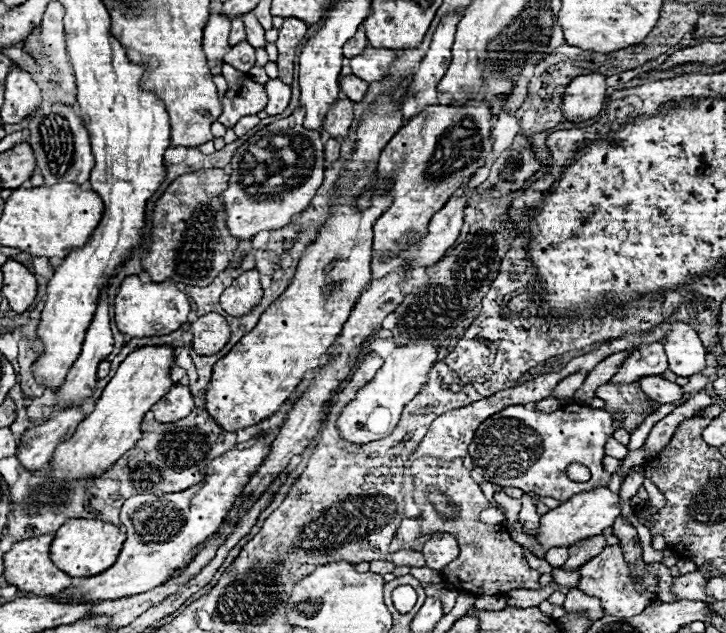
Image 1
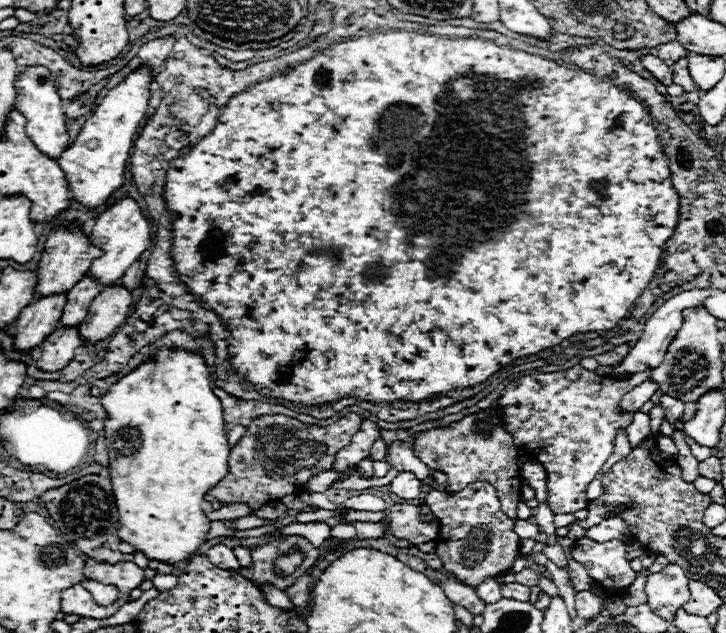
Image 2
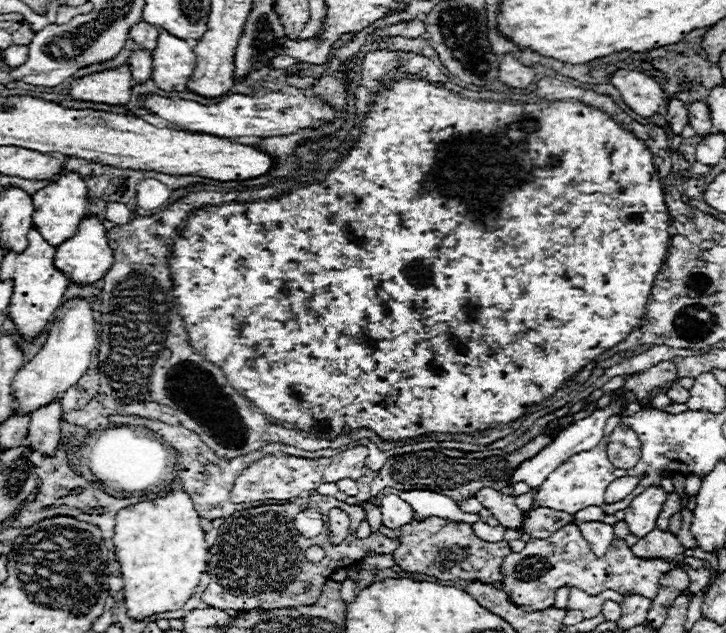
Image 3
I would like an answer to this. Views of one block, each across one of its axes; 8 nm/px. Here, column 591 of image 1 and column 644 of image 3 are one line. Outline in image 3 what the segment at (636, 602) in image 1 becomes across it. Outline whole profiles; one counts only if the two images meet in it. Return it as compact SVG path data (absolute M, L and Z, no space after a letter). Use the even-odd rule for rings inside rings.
M566 524L566 528L560 528L544 540L530 538L522 552L508 554L500 564L498 588L506 592L510 602L530 612L554 606L554 596L560 586L574 586L592 596L610 588L620 594L640 594L652 600L658 594L658 578L672 568L676 566L666 560L642 560L634 556L624 540L612 540L606 554L598 558L592 554L578 526Z

